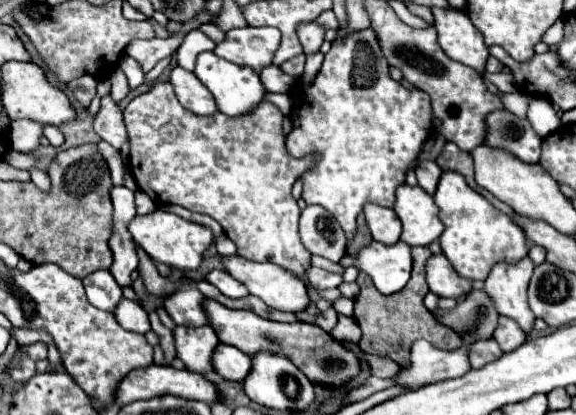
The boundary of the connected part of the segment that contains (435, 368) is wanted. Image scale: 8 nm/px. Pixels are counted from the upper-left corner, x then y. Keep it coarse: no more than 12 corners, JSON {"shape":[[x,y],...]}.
{"shape":[[417,340],[397,384],[419,390],[471,370],[467,342],[455,352]]}

